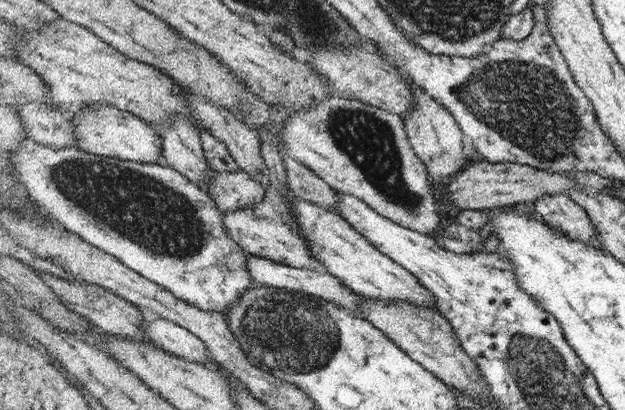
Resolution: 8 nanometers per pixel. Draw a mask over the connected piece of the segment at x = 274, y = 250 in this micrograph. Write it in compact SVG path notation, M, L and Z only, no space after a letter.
M274 103L270 104L270 109L268 110L270 111L270 123L268 123L268 125L264 125L264 127L262 127L260 131L257 131L260 138L260 154L264 159L264 164L266 164L267 175L268 175L264 199L260 203L257 203L256 205L251 205L251 207L245 207L244 209L237 209L236 211L224 212L225 216L223 219L223 224L224 224L224 227L227 229L227 234L231 236L231 238L235 240L235 242L239 244L241 248L243 248L243 250L247 253L248 256L265 258L265 259L268 259L286 266L298 268L298 269L310 269L310 270L320 269L320 265L318 261L312 255L311 247L307 244L307 239L301 234L301 229L298 227L298 224L295 222L295 217L293 216L293 211L292 211L293 207L291 206L291 201L289 200L289 197L291 197L292 192L289 192L290 189L287 187L287 177L286 177L286 169L283 164L283 154L279 149L279 144L281 141L280 140L281 137L279 135L281 130L284 129L284 122L289 117L290 114L288 113L288 111L286 111L286 109L284 109L284 107L282 107L282 105L276 105Z

